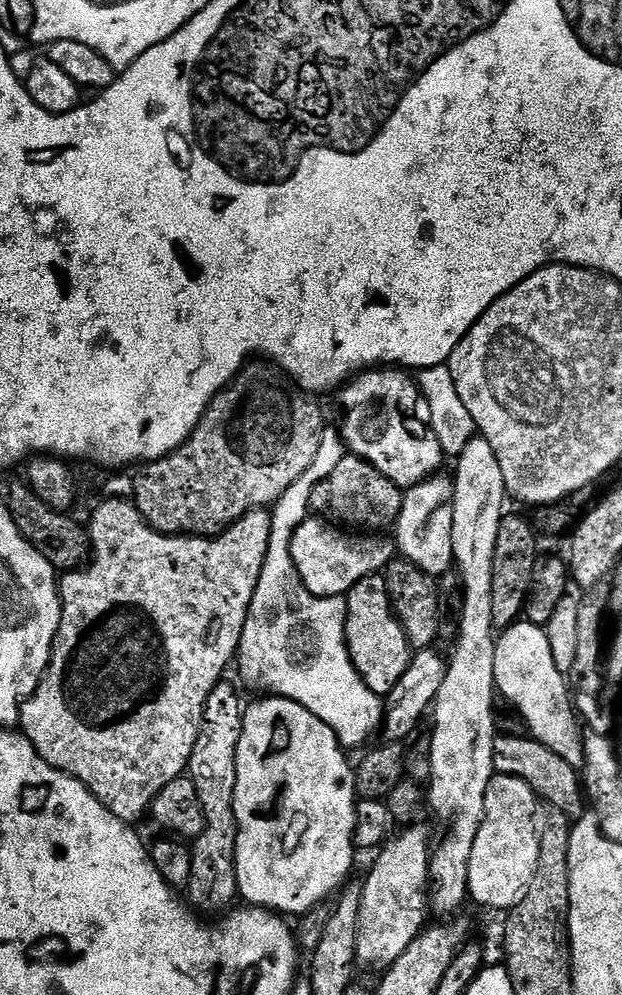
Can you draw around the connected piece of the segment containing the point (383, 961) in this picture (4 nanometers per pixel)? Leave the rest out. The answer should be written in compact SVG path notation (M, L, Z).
M408 826L400 831L404 832L398 833L399 831L397 831L391 838L385 839L382 847L375 853L375 855L377 854L376 861L373 862L368 877L362 880L362 902L358 906L358 942L356 943L356 962L361 969L380 968L379 970L386 970L394 962L398 962L398 958L402 958L402 950L406 950L406 946L410 946L410 942L414 942L414 938L418 938L420 933L424 931L426 927L424 918L430 914L430 877L428 875L430 844L428 848L428 832L424 826Z

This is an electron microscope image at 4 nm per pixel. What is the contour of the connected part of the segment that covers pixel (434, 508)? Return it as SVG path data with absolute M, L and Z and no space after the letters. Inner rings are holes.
M437 474L429 476L428 479L415 484L413 488L404 492L402 510L394 525L394 543L399 555L408 560L414 566L421 568L426 575L440 578L444 571L453 567L452 559L452 486L454 483L451 475Z

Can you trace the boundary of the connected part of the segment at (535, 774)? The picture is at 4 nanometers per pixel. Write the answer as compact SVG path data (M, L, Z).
M521 734L519 736L497 735L492 741L492 767L499 775L522 778L536 791L545 805L557 808L565 816L572 818L577 815L582 800L581 777L577 769L568 765L569 761L563 756L554 754L542 742L532 739L531 735Z

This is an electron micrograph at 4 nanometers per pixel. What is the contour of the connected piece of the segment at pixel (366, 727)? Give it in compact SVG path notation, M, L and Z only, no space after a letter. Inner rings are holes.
M325 430L320 435L320 445L318 446L318 454L314 454L314 462L310 462L310 470L306 470L306 474L302 474L302 478L298 478L298 482L294 482L294 486L290 486L290 490L286 490L286 494L282 494L282 498L277 500L271 509L272 529L270 530L270 546L266 550L266 562L262 566L262 574L258 578L258 586L254 590L254 598L250 602L250 610L246 618L246 626L242 630L242 638L240 639L240 651L238 653L238 665L240 664L240 676L252 688L257 688L257 693L267 694L269 696L281 696L287 700L298 702L302 706L306 706L306 710L310 710L310 714L314 714L319 720L324 722L326 726L330 726L330 730L336 732L336 737L340 739L341 745L345 749L351 750L359 744L364 744L368 740L368 735L377 728L382 722L382 700L381 697L374 695L366 686L366 682L362 682L362 678L358 674L358 670L354 670L352 659L348 653L348 647L344 641L344 623L346 622L346 610L348 609L348 601L344 596L315 596L310 594L310 590L306 590L306 586L301 583L300 576L296 573L296 567L292 561L292 538L298 526L309 519L310 513L308 503L310 502L310 490L316 484L323 484L328 477L334 474L334 470L338 466L338 462L342 462L342 458L346 455L346 449L343 440L335 431Z

